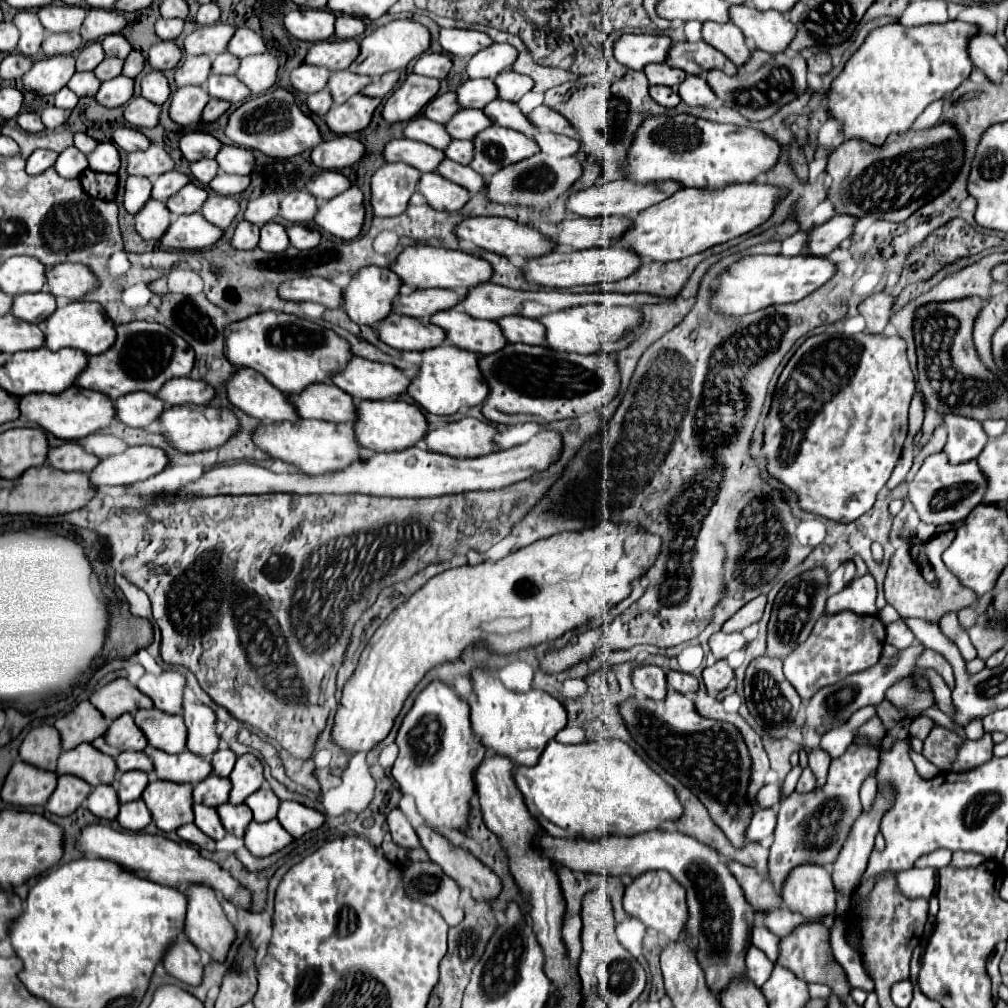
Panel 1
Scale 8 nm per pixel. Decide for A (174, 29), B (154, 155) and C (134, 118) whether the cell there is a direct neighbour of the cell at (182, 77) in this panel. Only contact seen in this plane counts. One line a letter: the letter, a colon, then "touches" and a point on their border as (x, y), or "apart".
A: apart
B: apart
C: apart

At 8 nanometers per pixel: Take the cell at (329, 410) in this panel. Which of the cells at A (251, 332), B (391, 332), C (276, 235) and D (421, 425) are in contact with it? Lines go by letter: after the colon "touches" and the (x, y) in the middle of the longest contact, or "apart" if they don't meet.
A: touches (310, 385)
B: apart
C: apart
D: touches (356, 414)

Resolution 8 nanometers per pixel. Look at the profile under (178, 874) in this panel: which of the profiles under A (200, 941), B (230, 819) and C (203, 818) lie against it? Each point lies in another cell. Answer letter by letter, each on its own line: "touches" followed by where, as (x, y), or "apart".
A: touches (208, 886)
B: apart
C: apart

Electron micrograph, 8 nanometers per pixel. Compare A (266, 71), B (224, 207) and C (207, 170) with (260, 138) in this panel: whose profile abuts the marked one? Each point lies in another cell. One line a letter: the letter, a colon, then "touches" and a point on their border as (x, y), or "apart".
A: touches (263, 92)
B: apart
C: apart

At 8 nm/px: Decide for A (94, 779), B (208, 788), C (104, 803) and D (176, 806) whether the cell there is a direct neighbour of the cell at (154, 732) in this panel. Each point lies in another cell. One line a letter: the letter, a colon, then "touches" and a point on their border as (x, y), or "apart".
A: apart
B: apart
C: apart
D: apart

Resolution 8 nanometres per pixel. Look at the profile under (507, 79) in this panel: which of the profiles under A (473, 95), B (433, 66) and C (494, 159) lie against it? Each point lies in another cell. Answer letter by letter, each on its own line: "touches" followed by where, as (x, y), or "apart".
A: touches (497, 88)
B: apart
C: apart

